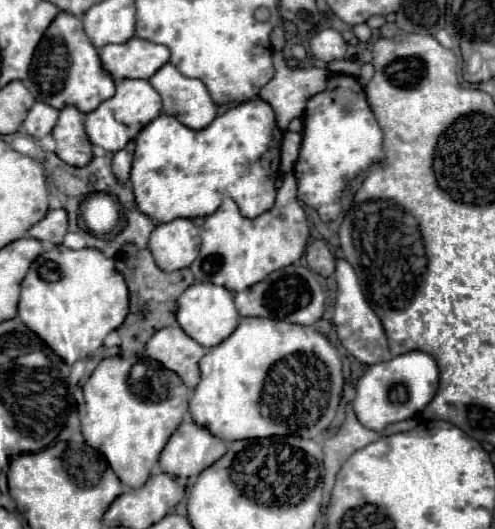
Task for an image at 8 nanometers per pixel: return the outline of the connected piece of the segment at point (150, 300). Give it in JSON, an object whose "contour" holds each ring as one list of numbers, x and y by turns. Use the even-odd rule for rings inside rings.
{"contour":[[134,244,122,246,122,250,116,256,118,256,116,268,122,272,128,288,130,288,130,312,124,320,126,324,122,324,118,328,118,334,122,338,122,348,140,356,144,352,146,342,150,340,150,336,156,330,176,322,176,314,172,312,174,304,176,304,178,296,188,286,194,284,194,276,190,272,190,268,182,268,178,272,162,272,154,262,152,252,150,250,138,250],[162,306,166,308,166,312,162,312]]}

